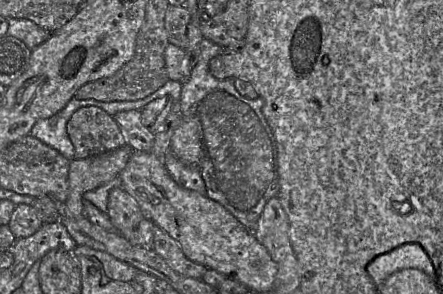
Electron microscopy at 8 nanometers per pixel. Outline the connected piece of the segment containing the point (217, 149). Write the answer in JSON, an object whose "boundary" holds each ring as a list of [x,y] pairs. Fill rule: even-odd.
{"boundary":[[[203,38],[199,47],[199,59],[189,78],[182,84],[177,102],[183,121],[195,121],[199,126],[204,155],[200,162],[200,173],[205,183],[205,195],[222,205],[246,229],[254,231],[267,202],[278,196],[276,147],[271,129],[262,114],[263,99],[247,99],[234,87],[234,79],[218,80],[209,72],[210,60],[224,53],[224,48]]]}

